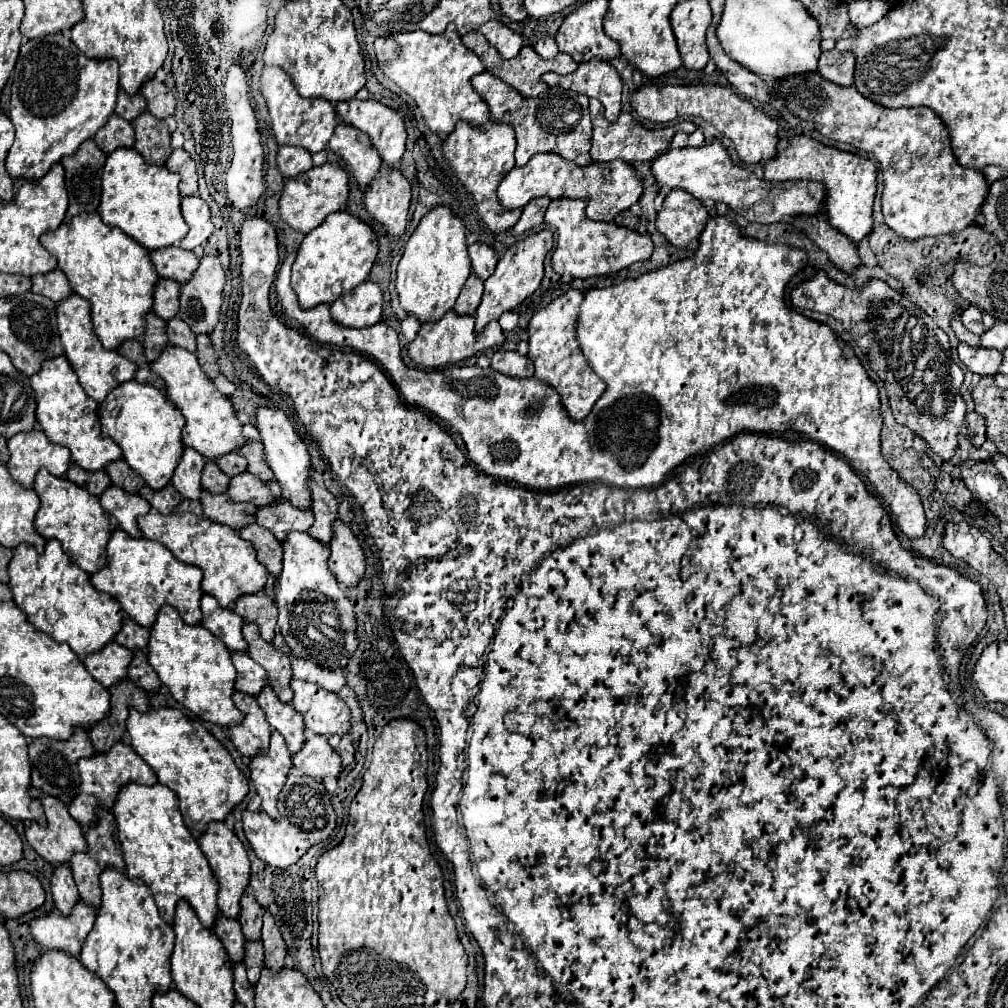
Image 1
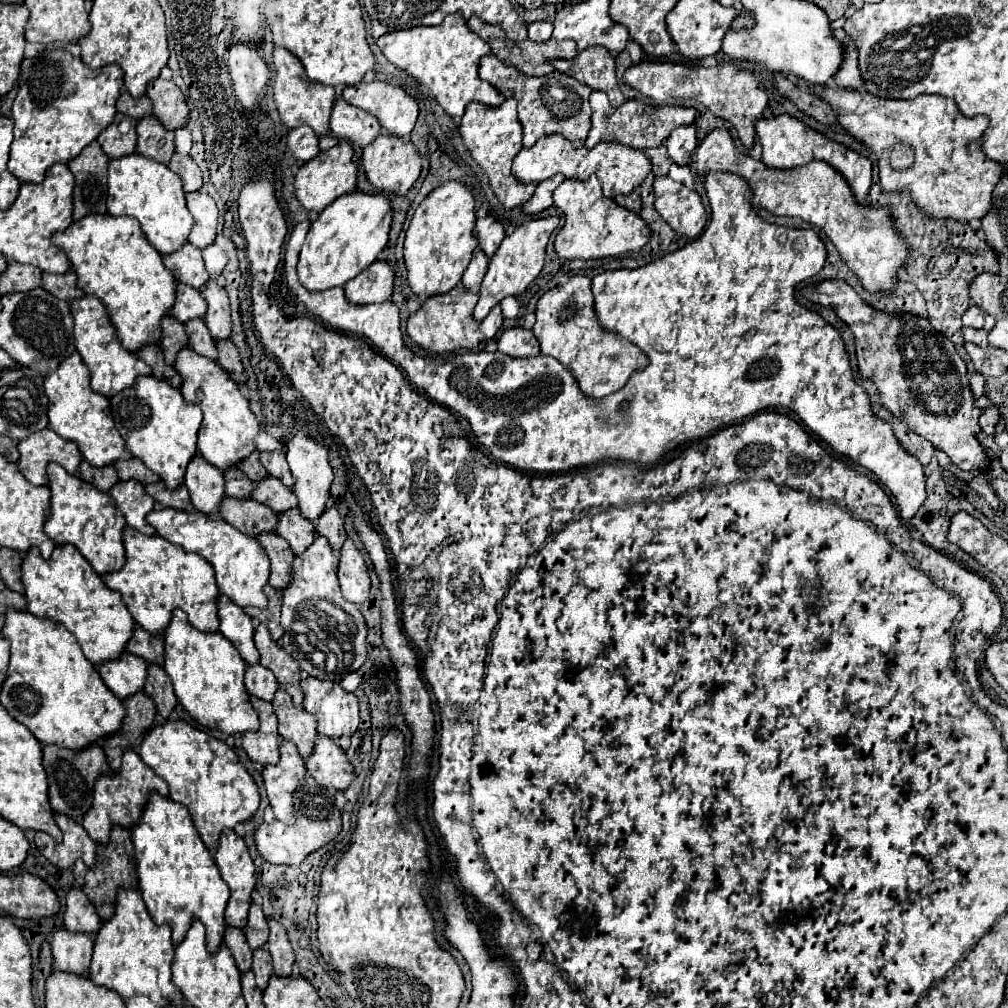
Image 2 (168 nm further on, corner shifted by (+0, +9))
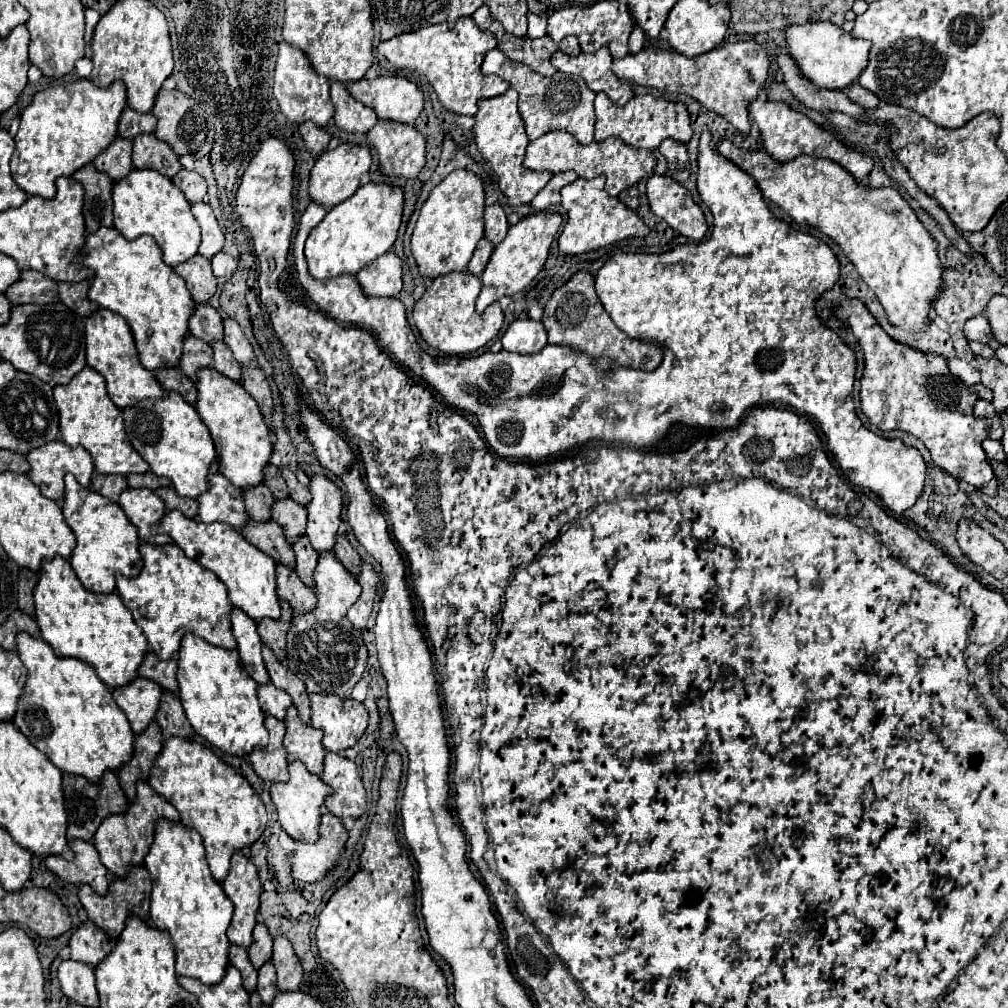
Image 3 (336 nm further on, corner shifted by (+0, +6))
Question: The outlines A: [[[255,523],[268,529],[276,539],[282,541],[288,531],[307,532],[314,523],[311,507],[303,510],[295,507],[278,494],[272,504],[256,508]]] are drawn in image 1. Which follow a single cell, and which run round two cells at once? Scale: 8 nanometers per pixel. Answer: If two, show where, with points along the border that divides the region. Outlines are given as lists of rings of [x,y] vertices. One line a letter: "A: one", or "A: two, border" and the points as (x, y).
A: one

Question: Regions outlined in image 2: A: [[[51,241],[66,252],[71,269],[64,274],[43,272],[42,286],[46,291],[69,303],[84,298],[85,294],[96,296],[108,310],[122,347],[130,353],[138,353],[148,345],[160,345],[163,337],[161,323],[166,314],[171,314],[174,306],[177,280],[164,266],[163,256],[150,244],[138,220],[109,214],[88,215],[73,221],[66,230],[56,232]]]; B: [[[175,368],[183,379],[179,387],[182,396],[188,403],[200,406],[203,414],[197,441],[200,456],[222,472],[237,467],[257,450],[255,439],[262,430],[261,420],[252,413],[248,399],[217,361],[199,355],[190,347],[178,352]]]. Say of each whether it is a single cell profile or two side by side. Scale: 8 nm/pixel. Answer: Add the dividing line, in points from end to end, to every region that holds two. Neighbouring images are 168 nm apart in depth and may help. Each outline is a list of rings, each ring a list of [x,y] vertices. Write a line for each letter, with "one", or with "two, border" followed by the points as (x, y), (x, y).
A: two, border (72, 268), (76, 276), (77, 286), (85, 293)
B: one

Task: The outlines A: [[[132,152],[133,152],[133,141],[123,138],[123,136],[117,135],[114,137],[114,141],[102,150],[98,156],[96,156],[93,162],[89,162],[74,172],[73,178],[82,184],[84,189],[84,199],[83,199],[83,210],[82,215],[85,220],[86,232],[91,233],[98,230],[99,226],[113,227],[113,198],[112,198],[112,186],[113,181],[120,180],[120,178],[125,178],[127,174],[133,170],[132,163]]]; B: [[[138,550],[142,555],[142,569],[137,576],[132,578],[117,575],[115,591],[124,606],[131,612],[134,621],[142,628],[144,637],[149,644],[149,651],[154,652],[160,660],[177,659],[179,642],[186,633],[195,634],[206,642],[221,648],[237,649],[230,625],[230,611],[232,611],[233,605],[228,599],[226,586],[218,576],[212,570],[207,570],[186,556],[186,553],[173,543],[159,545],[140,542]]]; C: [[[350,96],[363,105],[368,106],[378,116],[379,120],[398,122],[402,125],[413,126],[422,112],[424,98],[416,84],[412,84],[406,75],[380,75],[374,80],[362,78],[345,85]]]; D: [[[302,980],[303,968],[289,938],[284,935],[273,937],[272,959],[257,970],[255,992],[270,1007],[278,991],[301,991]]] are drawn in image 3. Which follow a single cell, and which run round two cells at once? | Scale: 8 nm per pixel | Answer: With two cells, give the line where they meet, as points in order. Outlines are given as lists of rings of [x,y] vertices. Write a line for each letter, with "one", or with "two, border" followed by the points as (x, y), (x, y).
A: two, border (93, 162), (100, 171), (105, 172), (113, 180)
B: one
C: one
D: two, border (271, 960), (275, 970), (278, 990)

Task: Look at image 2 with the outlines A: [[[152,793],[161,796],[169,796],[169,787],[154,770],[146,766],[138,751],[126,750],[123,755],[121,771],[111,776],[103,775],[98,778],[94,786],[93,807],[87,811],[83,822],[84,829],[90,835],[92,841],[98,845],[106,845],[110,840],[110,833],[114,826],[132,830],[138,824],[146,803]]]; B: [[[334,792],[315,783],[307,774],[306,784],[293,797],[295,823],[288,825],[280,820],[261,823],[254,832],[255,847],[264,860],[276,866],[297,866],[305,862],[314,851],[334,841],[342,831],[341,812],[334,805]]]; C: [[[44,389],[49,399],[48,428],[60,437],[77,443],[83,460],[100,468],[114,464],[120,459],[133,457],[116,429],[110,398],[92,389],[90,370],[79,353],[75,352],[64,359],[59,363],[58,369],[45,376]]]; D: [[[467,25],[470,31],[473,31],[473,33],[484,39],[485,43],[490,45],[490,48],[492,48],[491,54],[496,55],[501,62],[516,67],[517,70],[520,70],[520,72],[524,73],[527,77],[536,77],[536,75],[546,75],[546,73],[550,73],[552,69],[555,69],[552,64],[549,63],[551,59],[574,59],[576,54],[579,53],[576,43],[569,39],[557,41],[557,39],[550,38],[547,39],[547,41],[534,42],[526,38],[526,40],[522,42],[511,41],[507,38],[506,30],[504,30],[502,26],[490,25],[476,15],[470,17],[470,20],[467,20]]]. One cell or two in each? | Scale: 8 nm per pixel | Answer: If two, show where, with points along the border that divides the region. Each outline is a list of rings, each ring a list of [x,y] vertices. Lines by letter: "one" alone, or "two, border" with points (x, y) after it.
A: one
B: one
C: one
D: one

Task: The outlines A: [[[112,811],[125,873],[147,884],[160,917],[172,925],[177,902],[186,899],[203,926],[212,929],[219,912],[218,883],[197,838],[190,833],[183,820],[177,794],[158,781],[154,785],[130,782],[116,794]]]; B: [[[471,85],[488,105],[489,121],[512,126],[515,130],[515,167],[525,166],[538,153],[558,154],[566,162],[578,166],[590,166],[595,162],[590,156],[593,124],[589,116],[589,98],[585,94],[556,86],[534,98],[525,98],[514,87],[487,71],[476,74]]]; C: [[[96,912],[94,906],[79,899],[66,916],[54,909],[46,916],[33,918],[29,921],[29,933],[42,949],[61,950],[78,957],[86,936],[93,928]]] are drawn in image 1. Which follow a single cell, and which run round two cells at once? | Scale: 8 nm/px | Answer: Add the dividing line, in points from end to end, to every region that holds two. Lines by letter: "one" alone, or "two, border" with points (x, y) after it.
A: one
B: one
C: one

